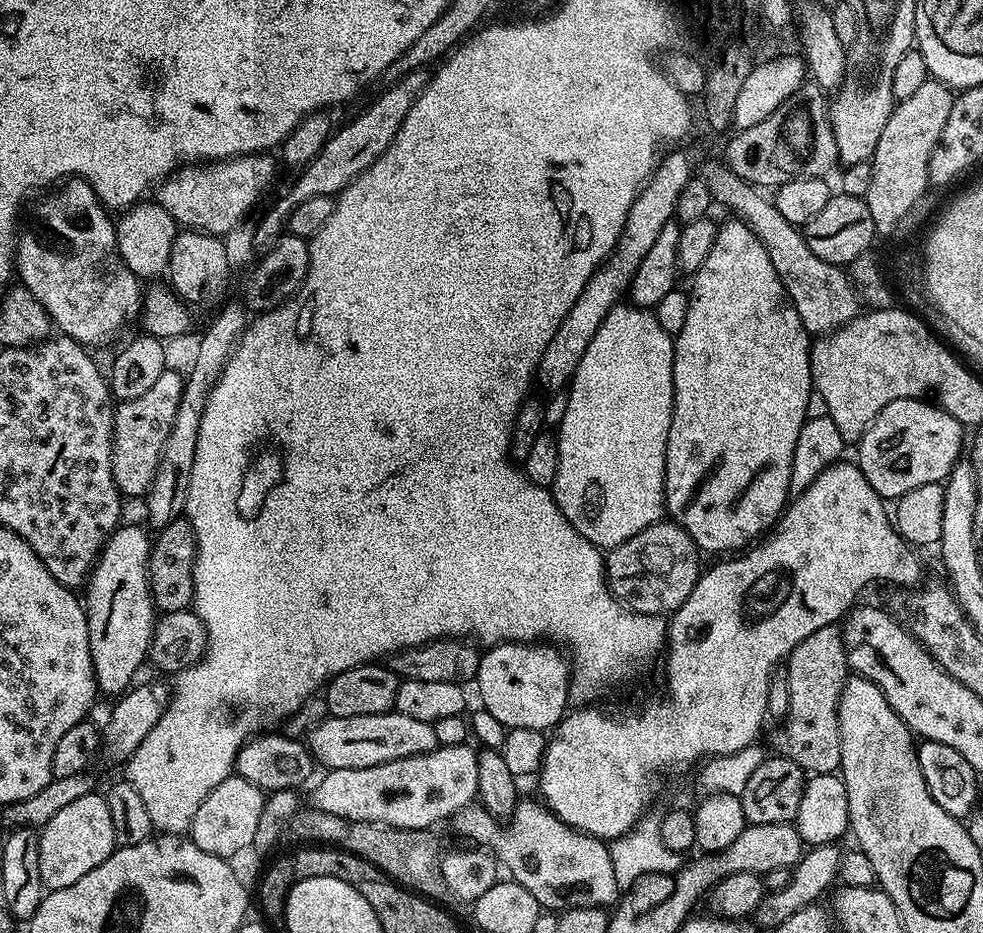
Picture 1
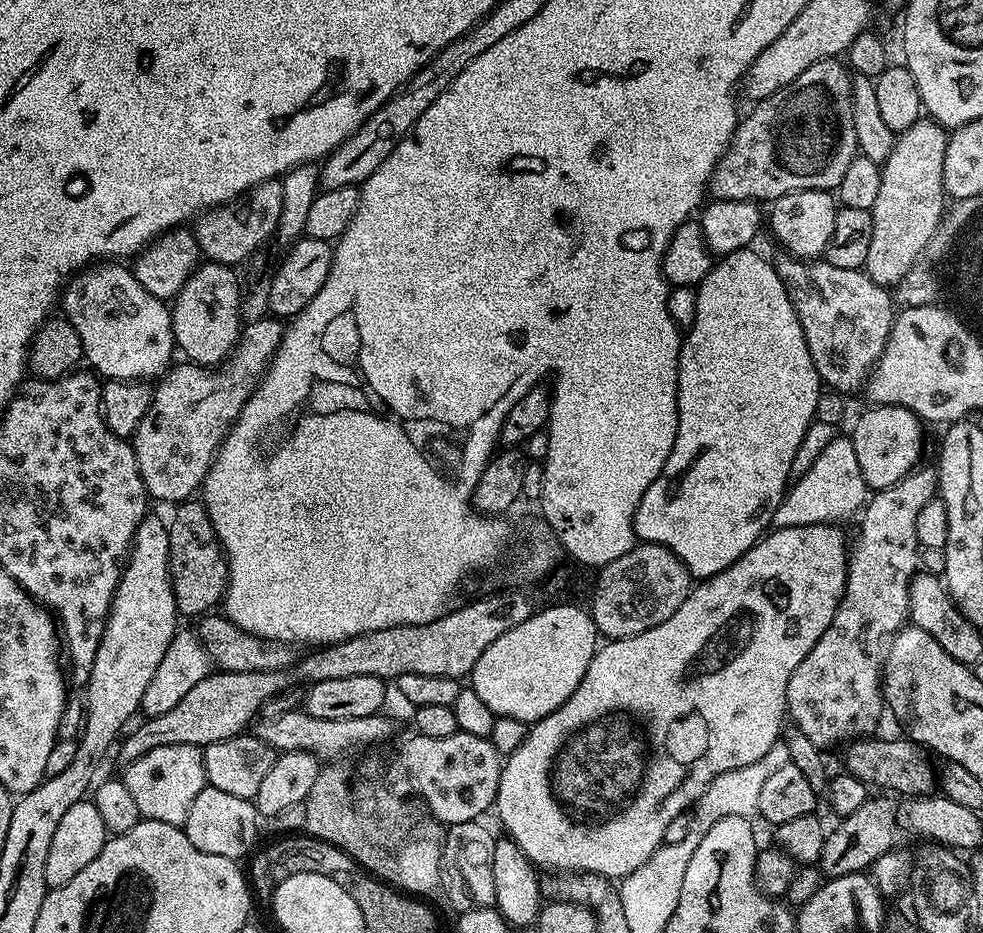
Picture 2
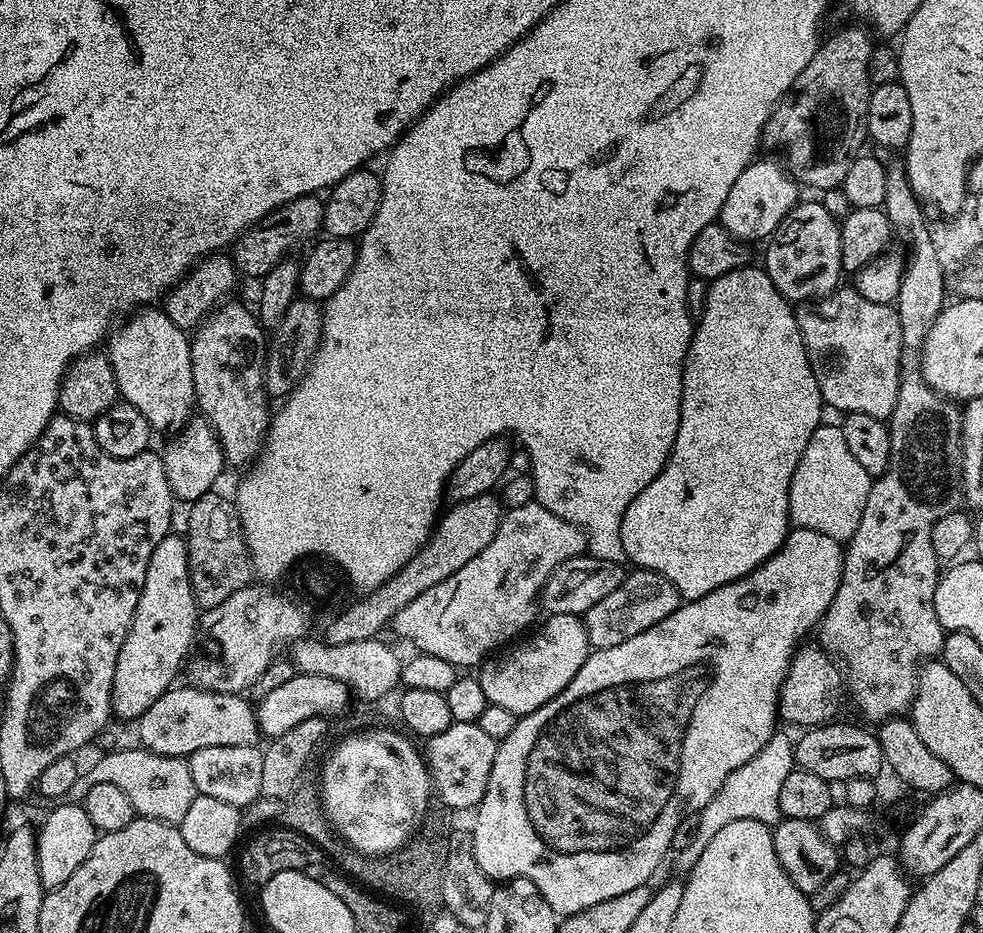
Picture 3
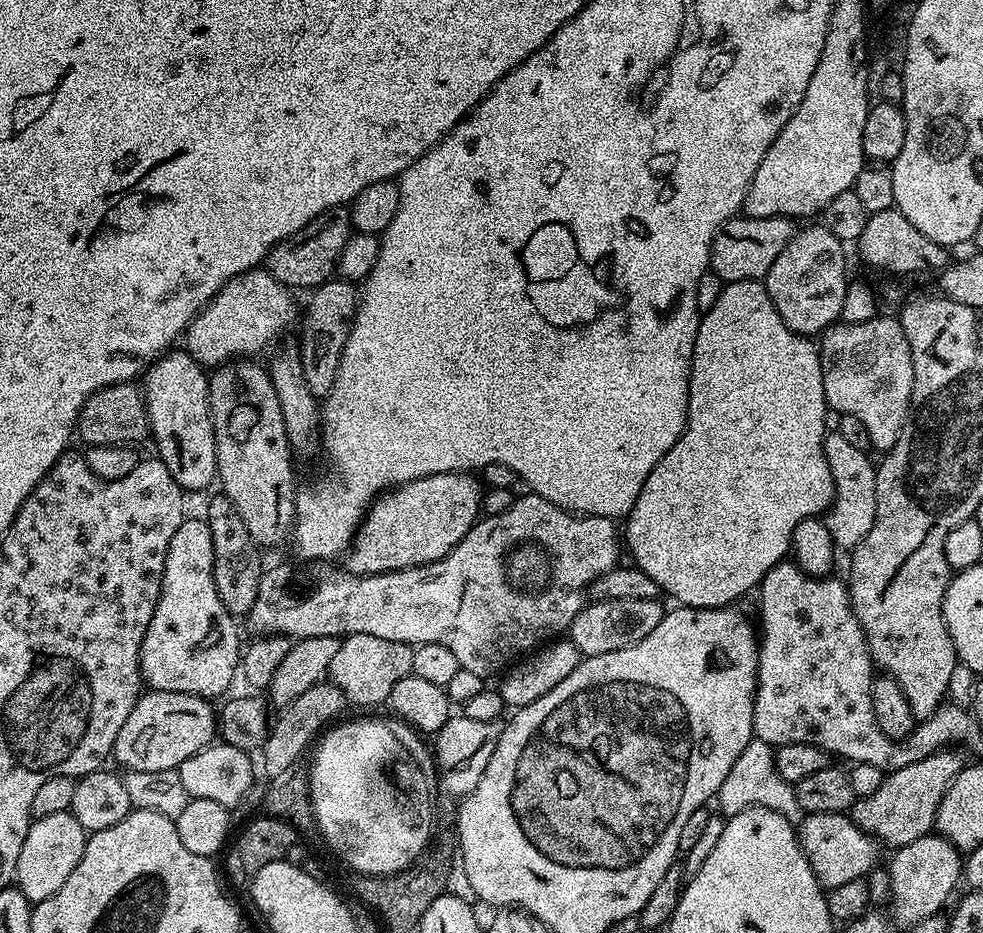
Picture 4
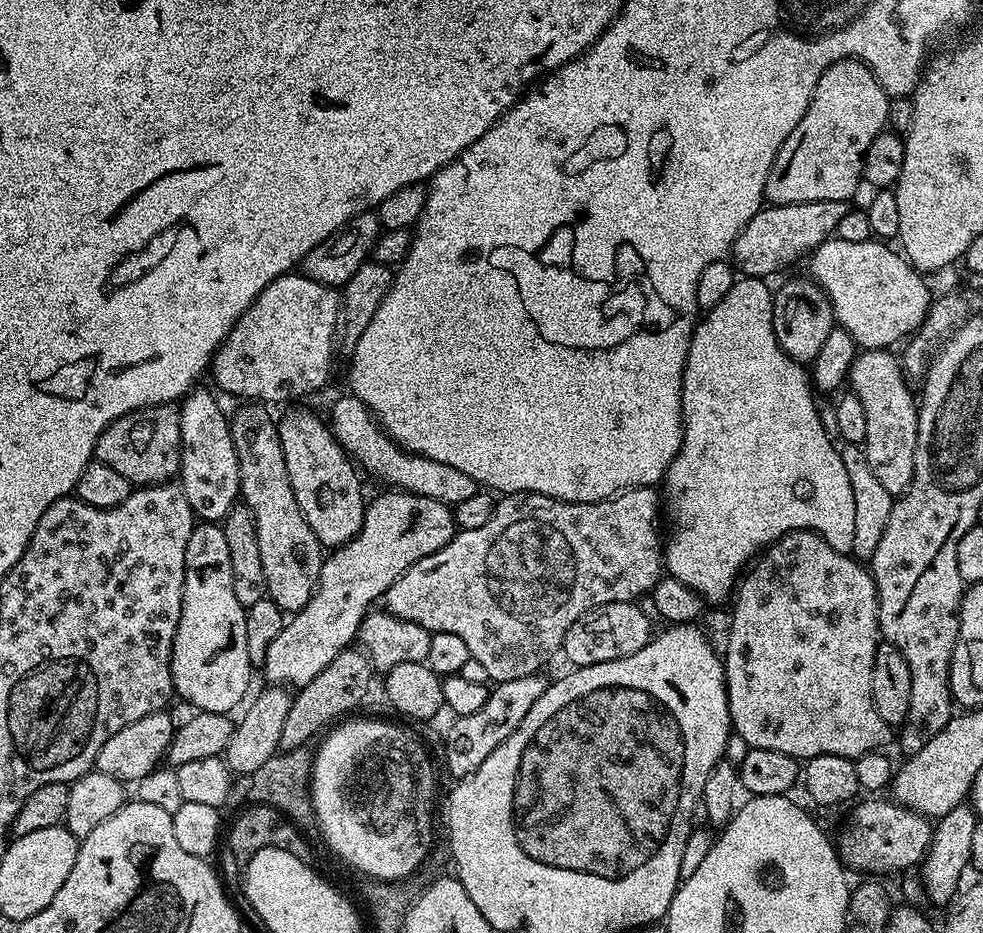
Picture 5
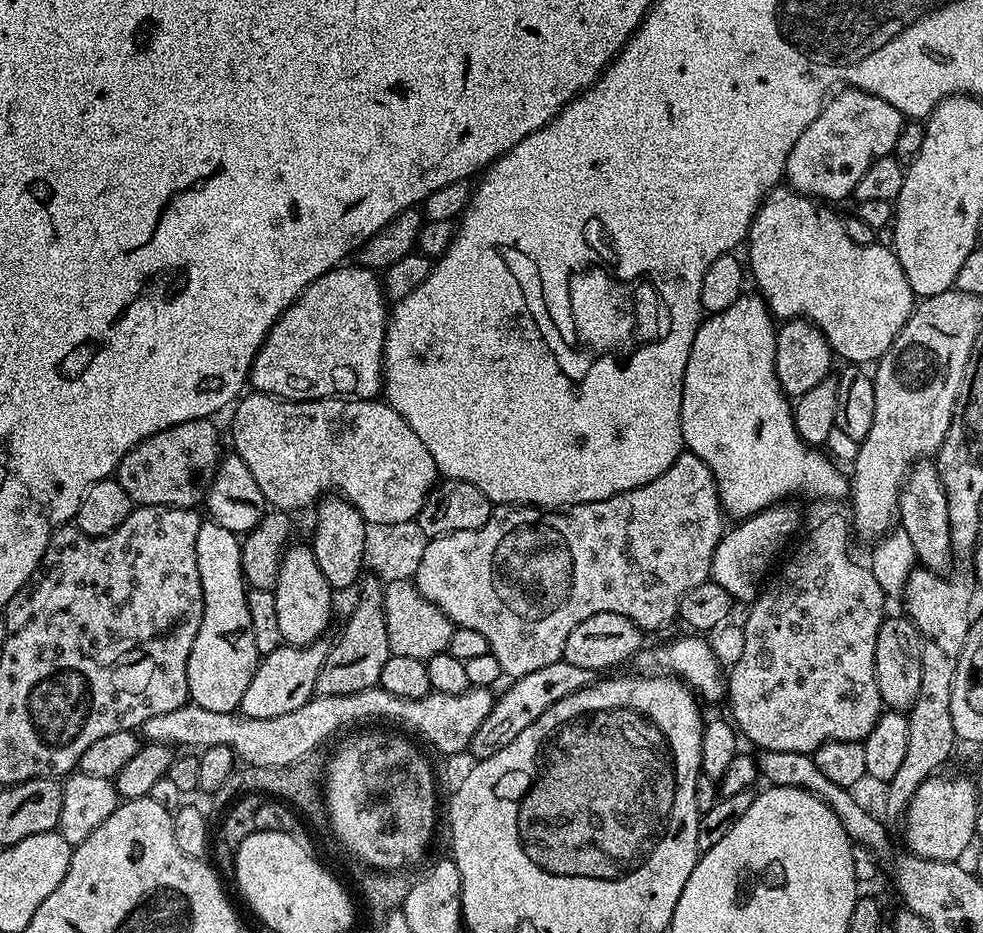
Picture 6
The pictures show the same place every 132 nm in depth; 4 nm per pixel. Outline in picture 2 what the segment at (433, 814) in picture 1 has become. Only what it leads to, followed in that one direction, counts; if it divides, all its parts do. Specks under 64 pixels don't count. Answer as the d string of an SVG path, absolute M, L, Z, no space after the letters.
M457 730L450 734L450 738L426 738L419 734L413 735L413 740L408 744L408 762L413 766L412 780L416 783L419 799L423 800L426 807L446 825L479 821L484 811L491 809L496 802L498 782L502 757L500 751L492 745L491 739L474 734L466 734Z

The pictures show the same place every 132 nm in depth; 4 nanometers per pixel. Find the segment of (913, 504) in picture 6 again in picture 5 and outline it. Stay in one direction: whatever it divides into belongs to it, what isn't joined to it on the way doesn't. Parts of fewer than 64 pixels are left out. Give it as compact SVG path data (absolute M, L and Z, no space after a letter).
M870 348L861 351L856 360L852 363L852 368L848 371L847 383L852 384L851 395L862 402L866 410L866 438L862 445L866 459L870 464L870 469L874 472L878 481L889 491L893 498L904 495L905 490L912 484L914 474L914 450L918 446L918 400L908 389L909 381L902 367L902 360L899 355L895 356L895 351L886 348Z

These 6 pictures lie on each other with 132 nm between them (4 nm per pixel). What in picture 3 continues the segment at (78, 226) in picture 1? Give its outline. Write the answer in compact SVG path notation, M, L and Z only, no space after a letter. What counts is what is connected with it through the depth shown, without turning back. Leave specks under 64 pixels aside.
M145 306L131 313L119 327L107 337L106 355L114 370L114 378L123 403L137 408L142 418L146 418L146 422L150 422L150 426L157 433L168 431L171 433L173 430L183 429L184 425L193 419L196 408L189 333L185 329L174 326L174 322L170 322L170 318L160 306Z

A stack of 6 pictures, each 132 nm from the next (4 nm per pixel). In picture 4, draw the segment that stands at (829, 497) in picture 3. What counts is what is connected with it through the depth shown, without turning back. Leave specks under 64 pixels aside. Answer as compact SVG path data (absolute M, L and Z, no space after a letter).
M829 432L825 435L824 453L835 484L835 498L824 521L836 546L842 550L851 550L856 548L873 528L877 510L875 463L869 459L867 453L851 446L840 432Z

